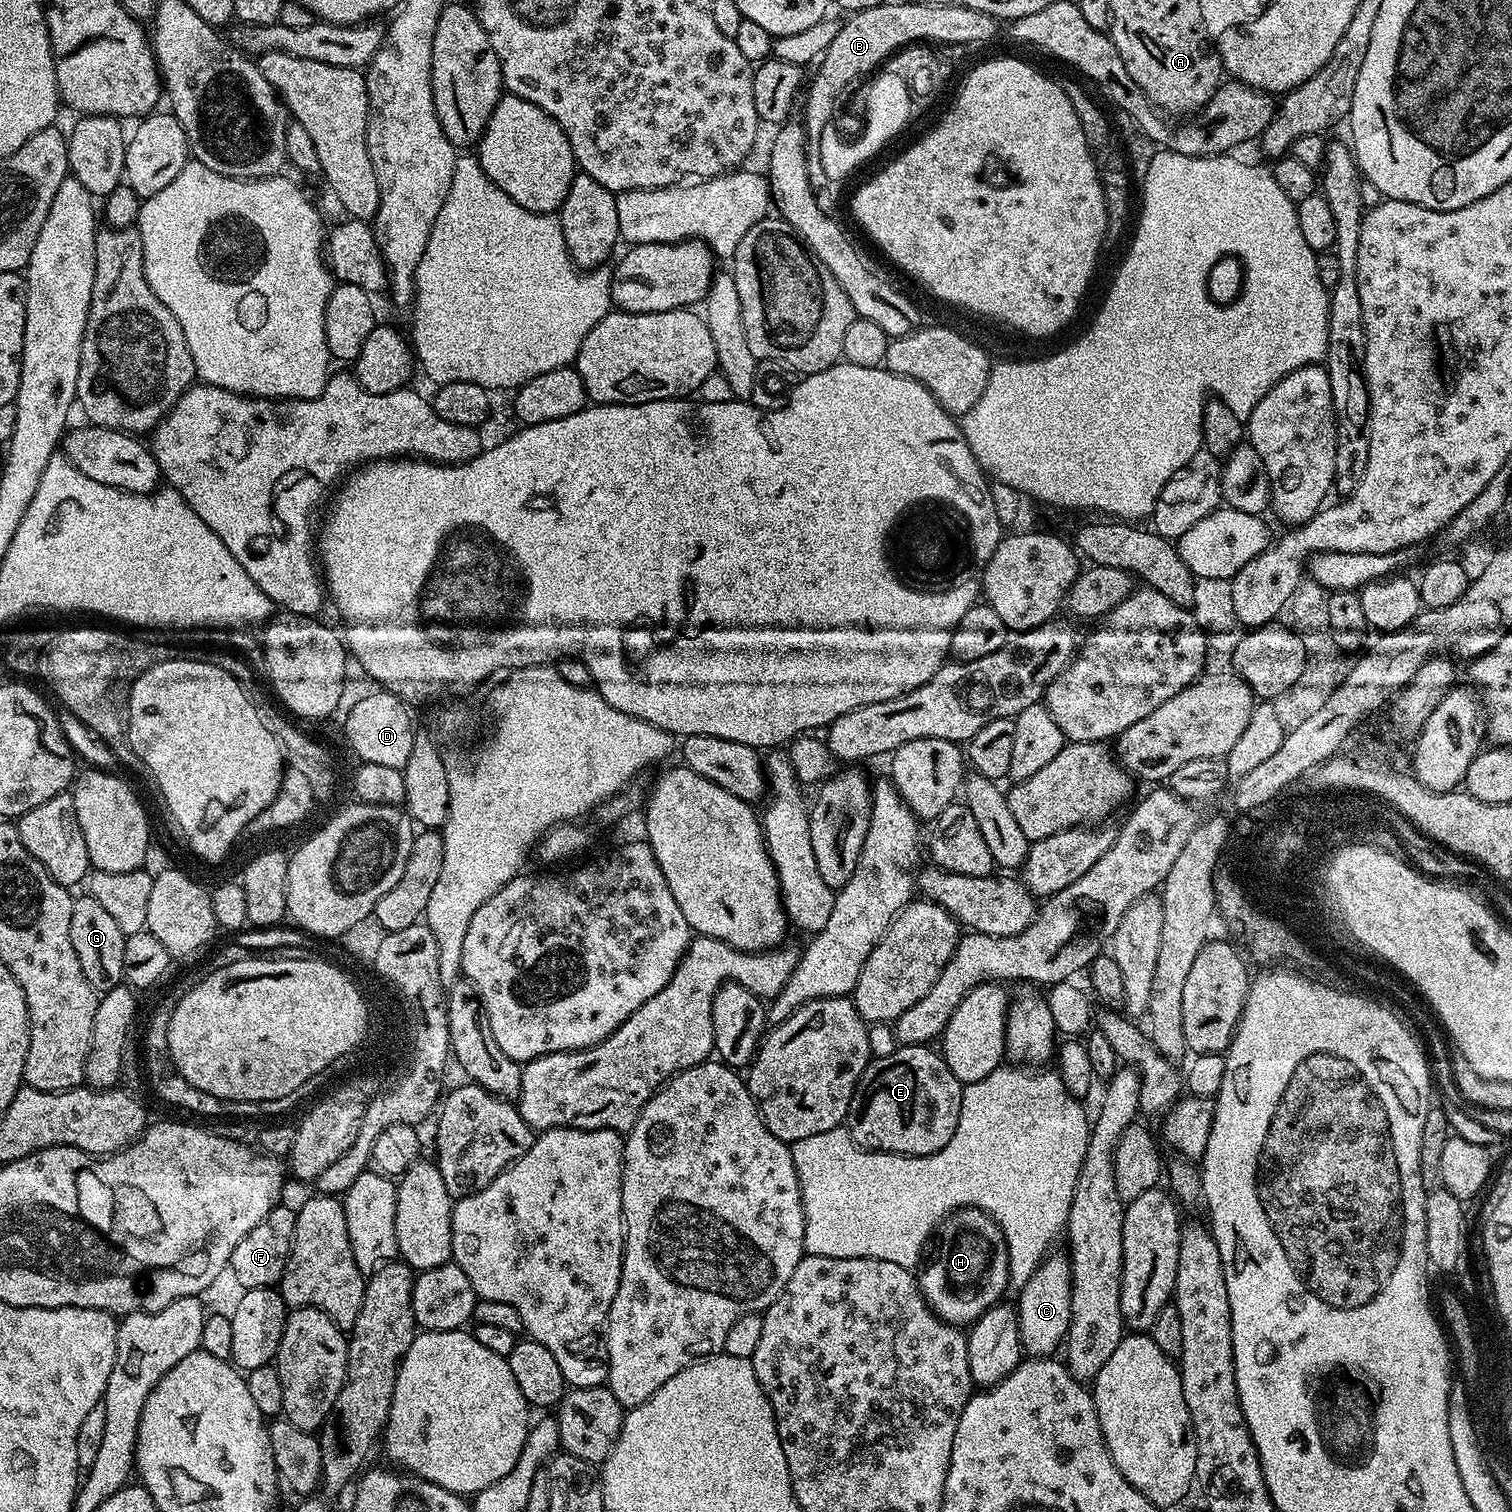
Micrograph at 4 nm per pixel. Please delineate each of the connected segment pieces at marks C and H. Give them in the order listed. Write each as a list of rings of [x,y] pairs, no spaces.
[[[1049,1255],[1034,1270],[1034,1274],[1019,1289],[1018,1311],[1020,1313],[1020,1347],[1029,1357],[1048,1358],[1056,1347],[1065,1343],[1068,1327],[1072,1321],[1072,1266],[1067,1255]]]
[[[962,1208],[951,1213],[943,1221],[938,1232],[938,1239],[931,1245],[930,1256],[931,1252],[932,1260],[925,1259],[919,1269],[918,1283],[924,1301],[931,1306],[940,1319],[945,1320],[948,1324],[968,1326],[983,1312],[988,1312],[995,1304],[999,1304],[1005,1299],[1004,1291],[1010,1288],[1010,1277],[1008,1274],[1008,1247],[1004,1241],[1004,1231],[981,1208]]]

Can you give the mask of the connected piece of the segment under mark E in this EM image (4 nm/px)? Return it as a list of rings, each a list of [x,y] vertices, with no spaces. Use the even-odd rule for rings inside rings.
[[[922,1044],[897,1049],[889,1056],[869,1060],[852,1095],[846,1127],[857,1148],[929,1156],[950,1142],[958,1126],[962,1083],[947,1068],[939,1051],[931,1052],[931,1047]]]

